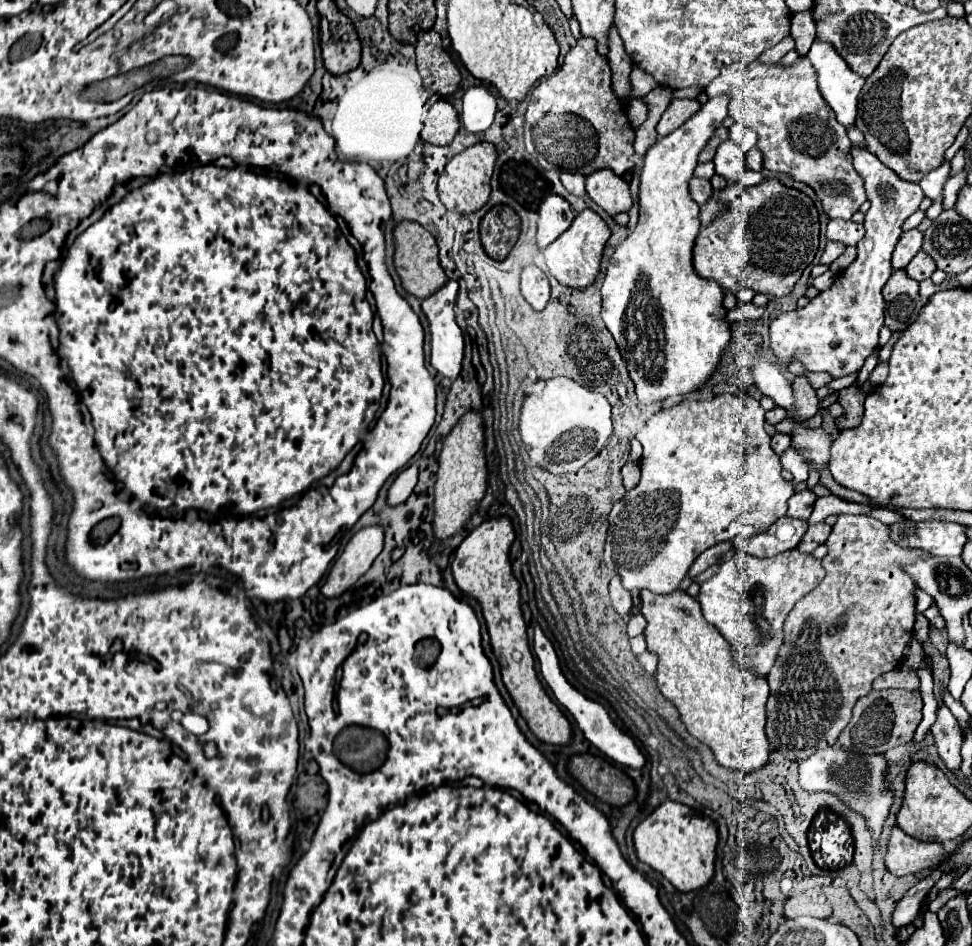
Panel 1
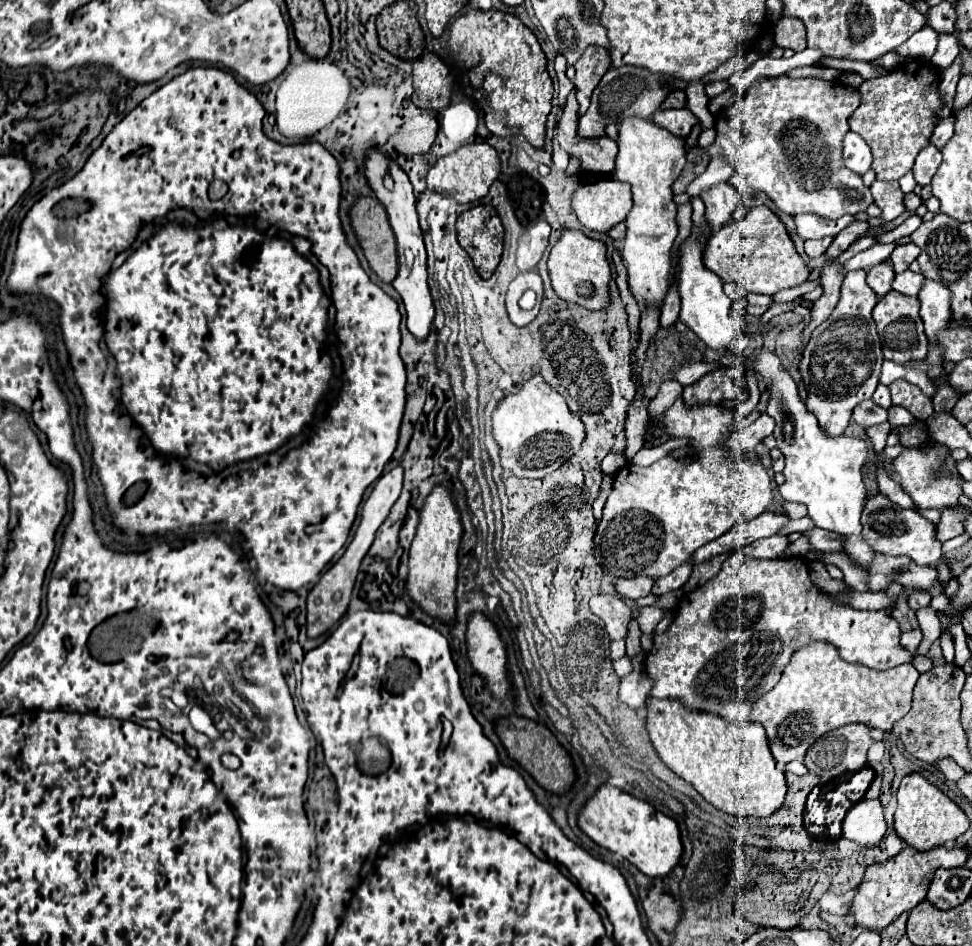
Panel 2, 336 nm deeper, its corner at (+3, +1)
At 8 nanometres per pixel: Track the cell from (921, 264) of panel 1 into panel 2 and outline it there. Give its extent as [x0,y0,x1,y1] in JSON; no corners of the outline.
[891,243,919,273]

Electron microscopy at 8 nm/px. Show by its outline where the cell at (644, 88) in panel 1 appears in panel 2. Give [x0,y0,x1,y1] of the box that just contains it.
[575,45,611,115]

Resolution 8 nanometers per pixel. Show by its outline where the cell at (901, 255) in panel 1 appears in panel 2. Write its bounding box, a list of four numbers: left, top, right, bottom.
[867,261,895,297]

